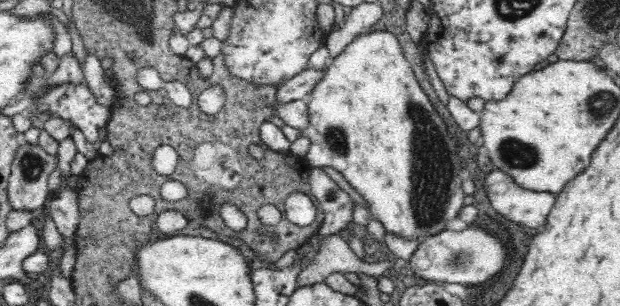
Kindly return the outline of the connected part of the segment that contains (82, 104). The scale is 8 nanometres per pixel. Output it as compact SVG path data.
M64 84L46 92L40 92L37 107L55 113L78 127L90 145L99 143L98 130L106 127L109 108L98 104L85 85Z

